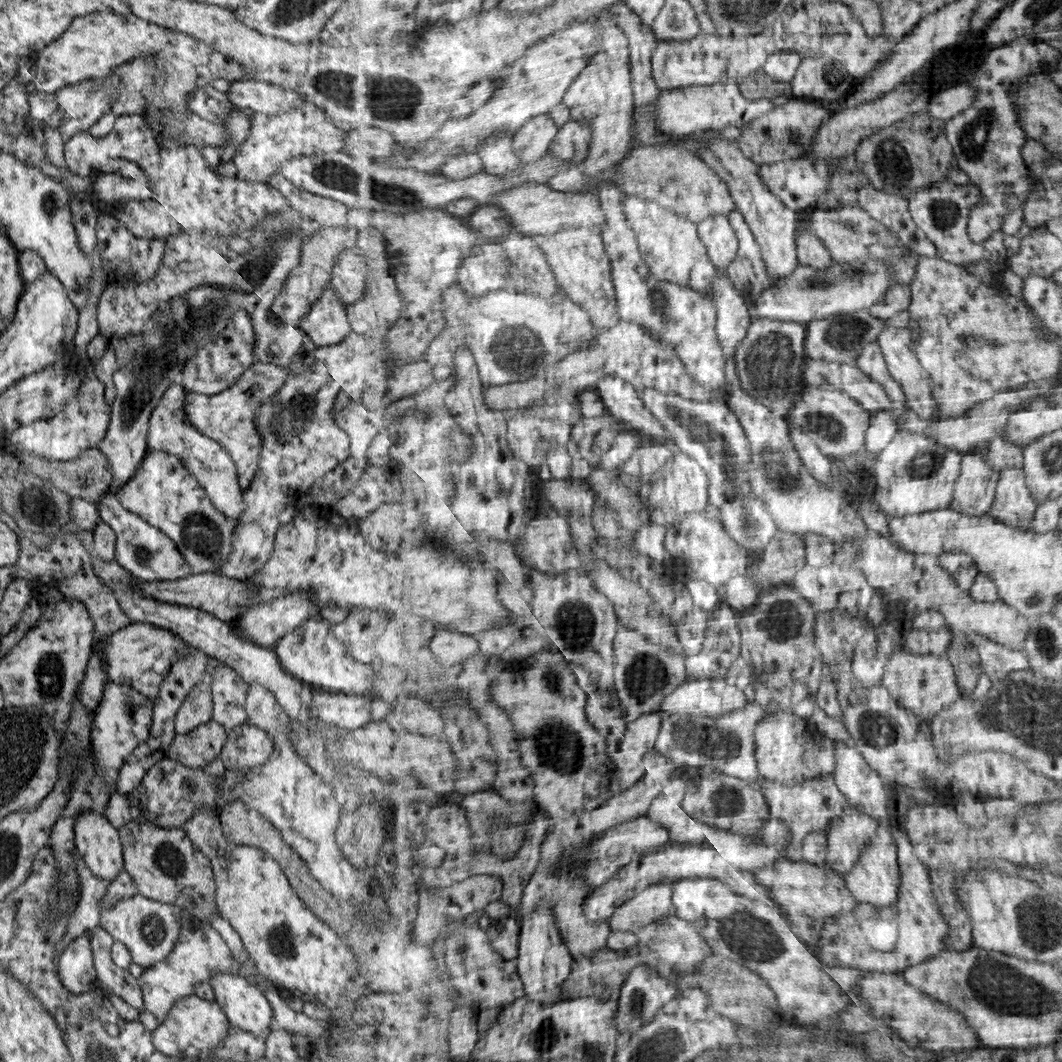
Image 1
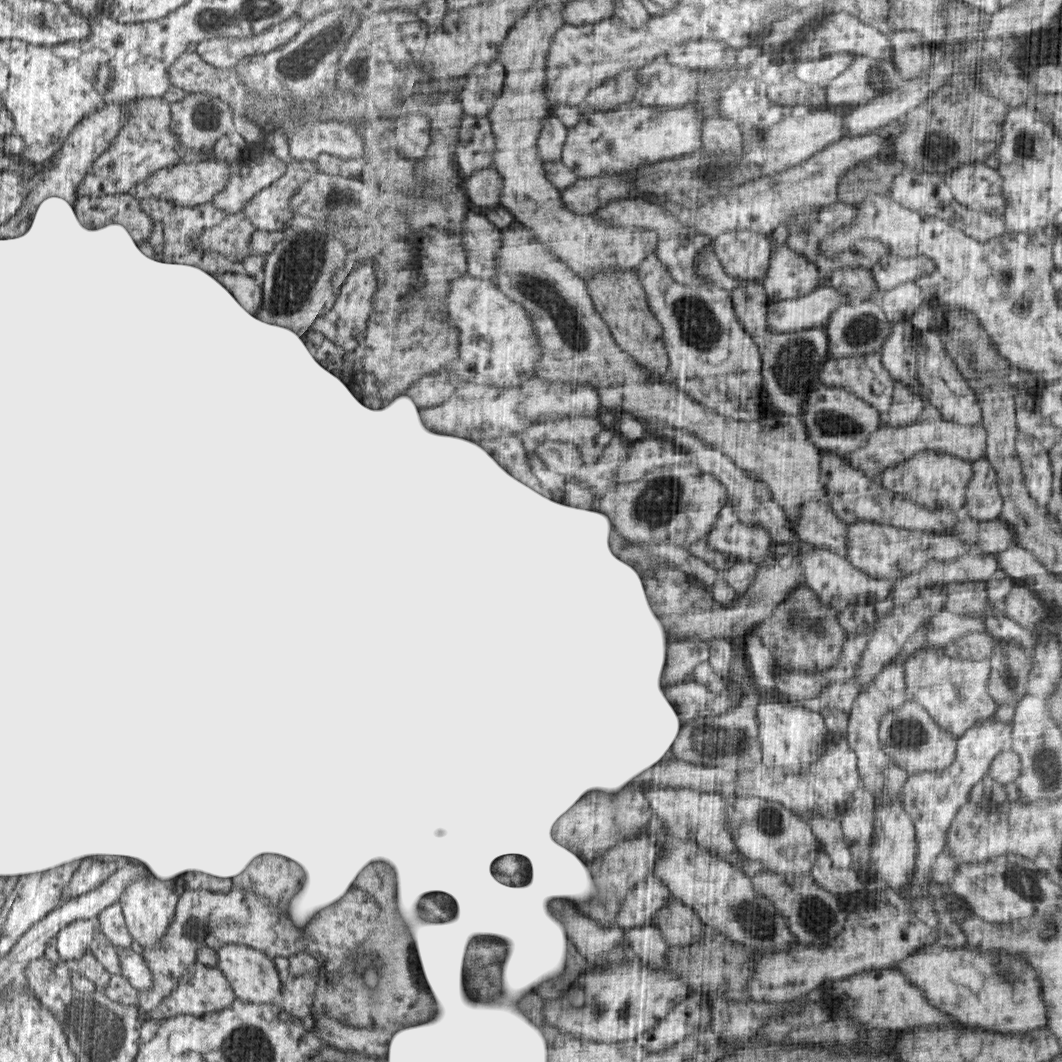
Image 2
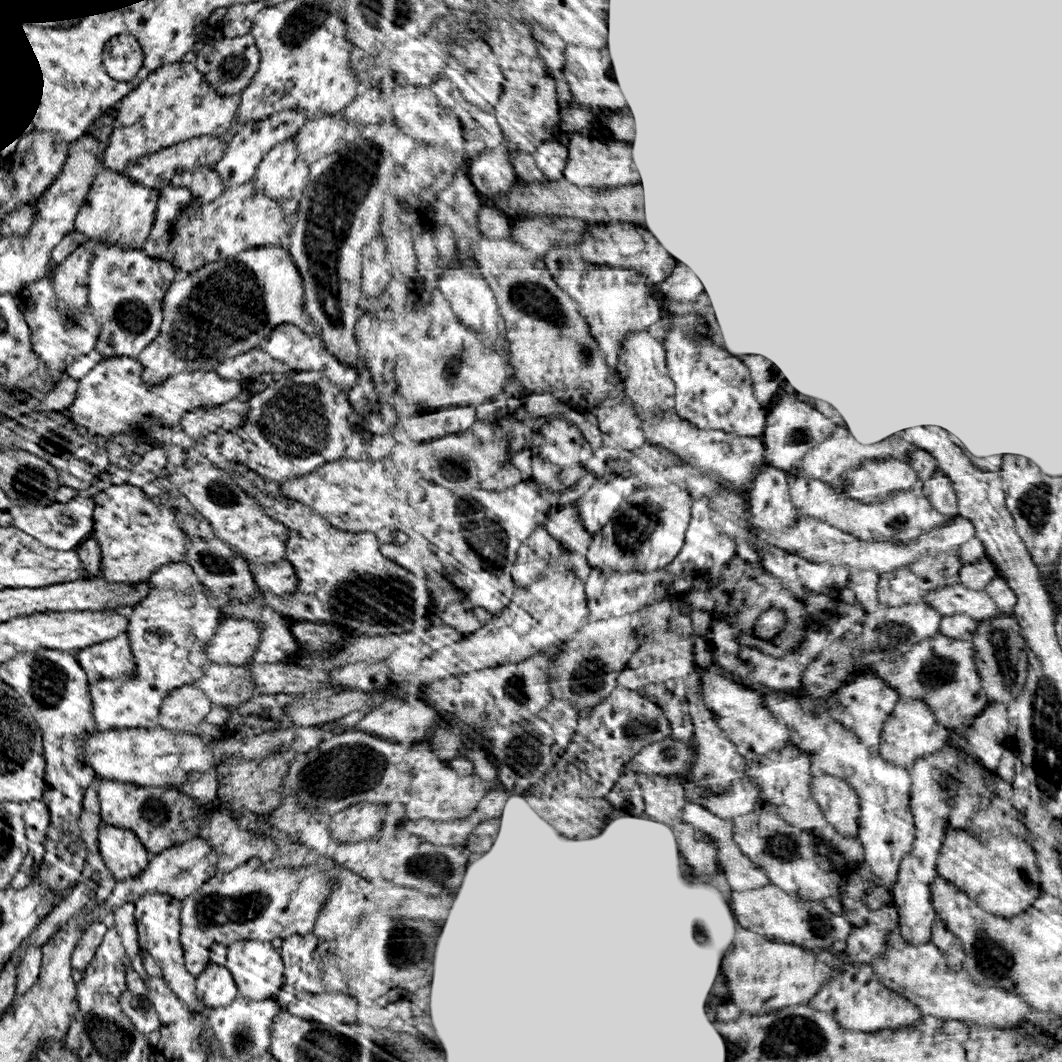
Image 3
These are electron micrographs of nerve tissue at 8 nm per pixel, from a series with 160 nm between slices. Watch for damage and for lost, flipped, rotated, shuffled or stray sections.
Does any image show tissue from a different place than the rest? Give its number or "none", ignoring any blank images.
none

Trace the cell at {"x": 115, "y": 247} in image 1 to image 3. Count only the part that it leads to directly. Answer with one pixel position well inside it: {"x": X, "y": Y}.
{"x": 170, "y": 202}

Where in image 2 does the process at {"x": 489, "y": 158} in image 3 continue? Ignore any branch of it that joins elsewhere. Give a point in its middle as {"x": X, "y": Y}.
{"x": 485, "y": 189}

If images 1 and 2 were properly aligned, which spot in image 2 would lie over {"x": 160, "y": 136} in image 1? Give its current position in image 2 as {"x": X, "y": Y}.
{"x": 181, "y": 194}

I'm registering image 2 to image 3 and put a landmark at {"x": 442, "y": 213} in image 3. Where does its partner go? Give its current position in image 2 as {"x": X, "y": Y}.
{"x": 439, "y": 219}

